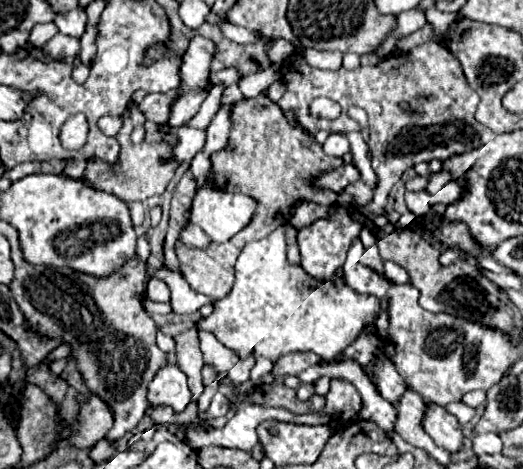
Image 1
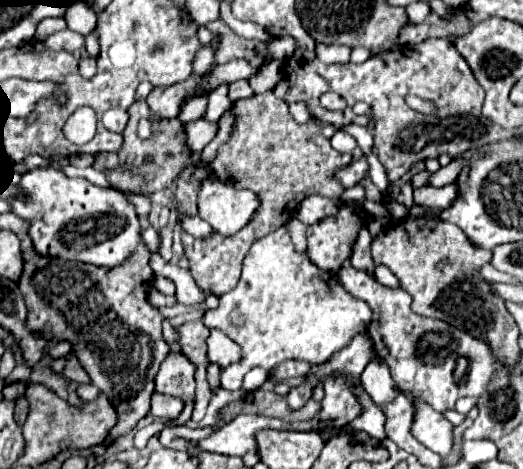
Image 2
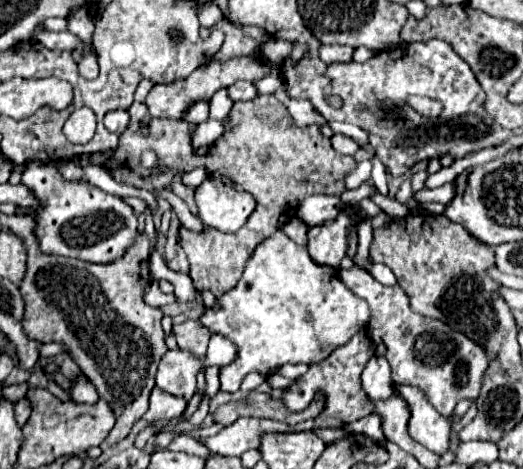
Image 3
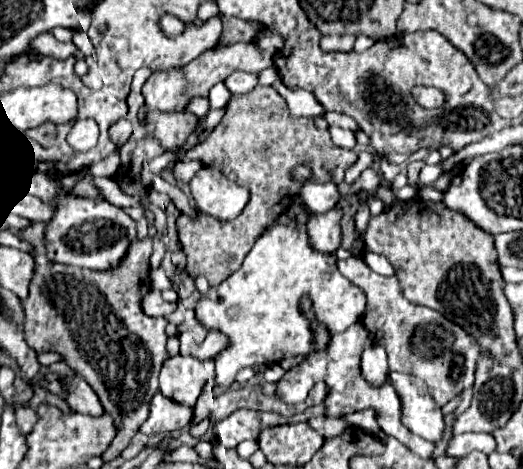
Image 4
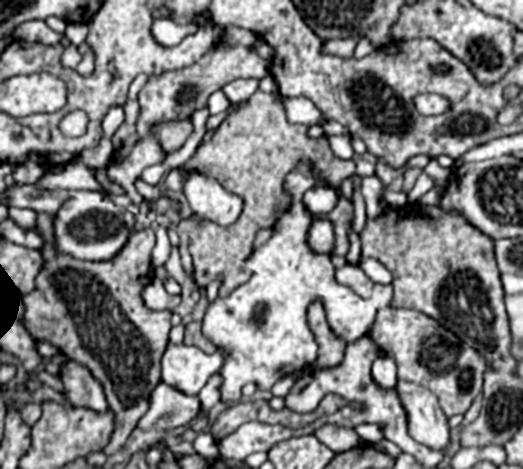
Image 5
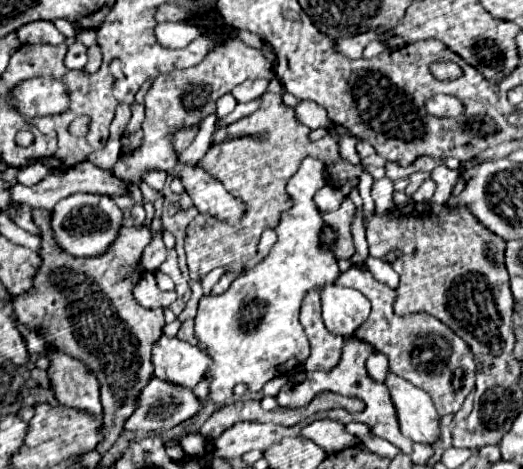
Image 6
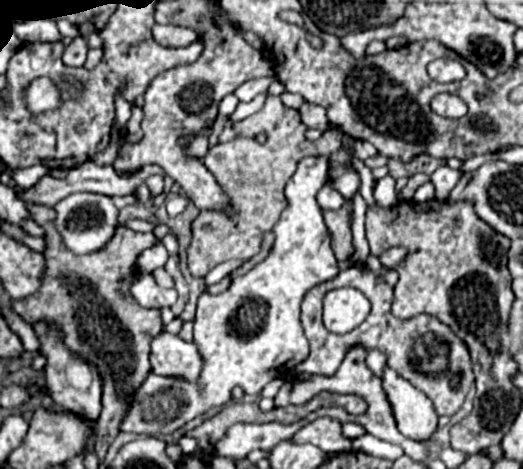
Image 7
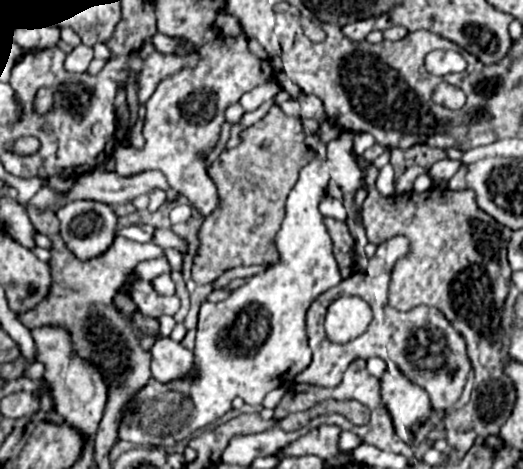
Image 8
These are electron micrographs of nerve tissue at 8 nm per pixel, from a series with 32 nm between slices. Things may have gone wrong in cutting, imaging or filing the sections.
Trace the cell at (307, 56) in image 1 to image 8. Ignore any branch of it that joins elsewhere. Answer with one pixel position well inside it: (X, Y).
(458, 11)

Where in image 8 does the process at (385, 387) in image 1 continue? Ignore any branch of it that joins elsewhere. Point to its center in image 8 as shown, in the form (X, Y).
(378, 368)

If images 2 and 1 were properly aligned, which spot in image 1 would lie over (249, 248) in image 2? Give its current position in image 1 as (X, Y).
(242, 254)

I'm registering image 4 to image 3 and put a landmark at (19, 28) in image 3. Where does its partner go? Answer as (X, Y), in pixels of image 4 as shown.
(22, 37)

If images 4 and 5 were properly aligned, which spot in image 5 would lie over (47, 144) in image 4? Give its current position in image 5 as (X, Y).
(38, 133)

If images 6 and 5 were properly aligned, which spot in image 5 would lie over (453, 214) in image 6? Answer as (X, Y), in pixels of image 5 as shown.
(447, 212)

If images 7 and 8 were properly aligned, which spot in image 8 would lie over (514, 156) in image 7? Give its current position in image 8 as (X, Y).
(512, 147)

